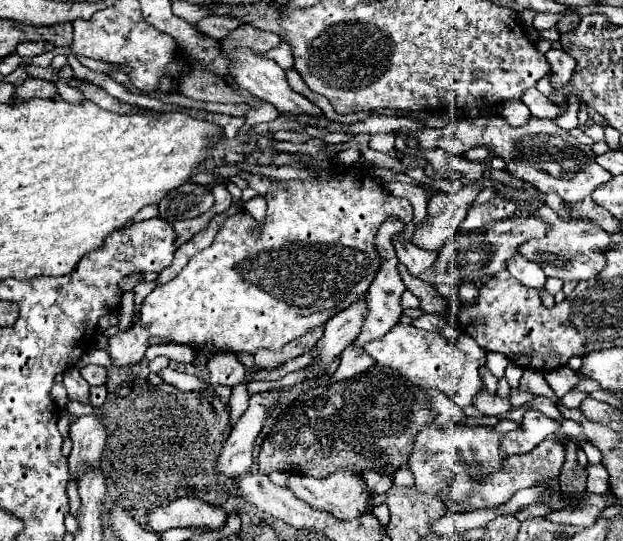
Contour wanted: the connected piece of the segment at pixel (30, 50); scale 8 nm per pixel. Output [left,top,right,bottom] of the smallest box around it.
[16,41,54,59]

